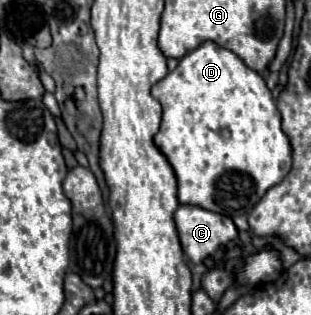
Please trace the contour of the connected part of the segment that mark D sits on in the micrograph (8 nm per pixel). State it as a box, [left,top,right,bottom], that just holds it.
[152,40,292,218]

